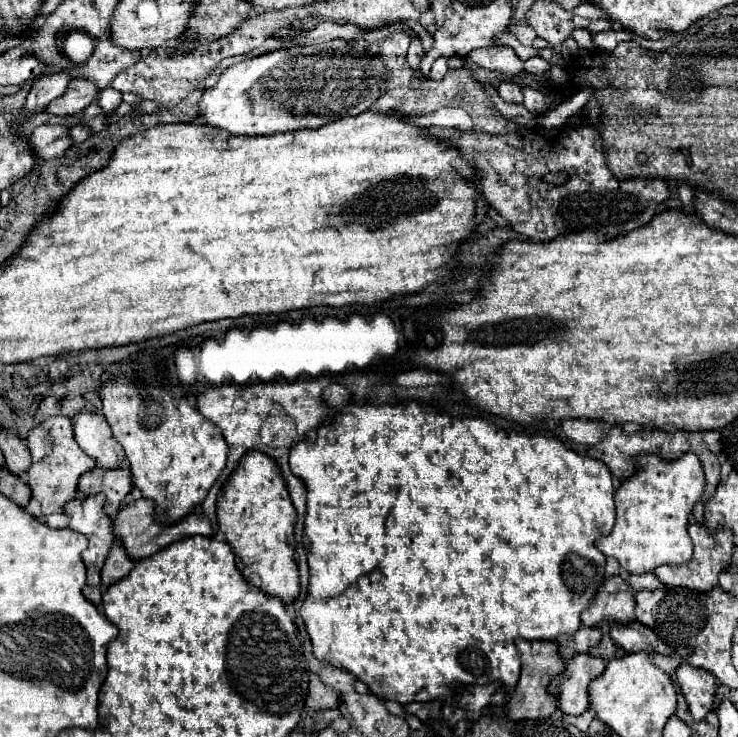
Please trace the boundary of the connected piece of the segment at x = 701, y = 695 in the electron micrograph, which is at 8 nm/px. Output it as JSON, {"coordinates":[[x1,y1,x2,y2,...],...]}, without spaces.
{"coordinates":[[681,663,677,669,677,683,689,703,689,711,697,721,703,721,705,715,713,709,713,695,717,689,715,677,699,667]]}

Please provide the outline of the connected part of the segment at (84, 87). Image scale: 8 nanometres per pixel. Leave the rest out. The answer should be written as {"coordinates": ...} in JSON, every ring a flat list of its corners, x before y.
{"coordinates":[[73,79,65,91,65,95,53,99,49,107,45,107,47,113,51,115,75,115,83,111,91,101,95,101,99,95,99,89,93,81,89,79]]}

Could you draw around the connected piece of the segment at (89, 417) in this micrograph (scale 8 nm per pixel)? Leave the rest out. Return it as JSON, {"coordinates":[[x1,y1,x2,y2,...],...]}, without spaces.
{"coordinates":[[77,413,73,417,73,431,79,447,89,457,95,457,99,467,121,467,125,457,123,447,113,439,111,427,101,413]]}

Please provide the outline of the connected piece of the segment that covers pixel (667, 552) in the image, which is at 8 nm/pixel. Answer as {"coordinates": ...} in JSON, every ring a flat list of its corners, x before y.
{"coordinates":[[641,455,637,459,637,471,633,473,633,479,625,479,625,483,619,483,615,491,615,507,617,507,617,521,613,531,607,537,597,539,597,549,605,553,605,557,615,557,623,569,629,573,649,573,657,565,679,565,687,563,693,555,693,545,687,535,687,525,689,525,689,515,701,499,705,487,705,477,703,477,703,467,701,461,695,455,683,455,681,459,673,459,669,463,667,459,657,459,657,455]]}

